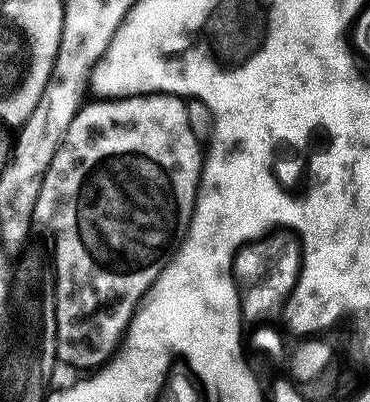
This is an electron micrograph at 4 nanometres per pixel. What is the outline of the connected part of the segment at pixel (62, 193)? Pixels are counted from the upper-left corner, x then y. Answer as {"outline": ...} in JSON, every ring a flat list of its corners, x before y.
{"outline":[[144,93,142,95,131,95,127,99,99,99,98,101,84,102,83,106,79,108,78,113,73,117,73,121,69,121,69,129,65,129,65,137,61,141,61,145,57,145,57,153,53,153,53,161,49,161,49,169,45,169,45,181,41,181,41,193,37,193,35,219,39,221,41,221,41,219,47,219,48,225,55,230,55,247,53,246,53,262,55,265,55,357,60,364,68,363,71,367,98,369,115,354,115,350,119,347,120,343,123,342,123,334,127,332,129,321,139,310,139,303,143,300,143,294,151,288,153,281,157,281,161,269,165,269,167,259,163,257,155,259,155,254,157,254,162,247,169,246,168,248,170,248,176,241,182,240,183,236,187,234,187,226,191,223,193,209,195,208,195,198,199,192,199,178,203,172,203,157,205,151,201,146,201,141,195,136,193,129,189,127,189,113,187,112,186,102,177,95,154,94,155,95]]}

